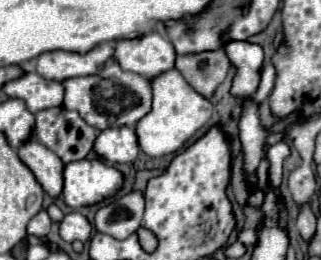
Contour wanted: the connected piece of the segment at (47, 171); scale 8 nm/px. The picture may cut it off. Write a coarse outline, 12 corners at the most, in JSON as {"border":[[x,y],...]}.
{"border":[[35,138],[19,158],[51,198],[63,190],[63,162]]}

